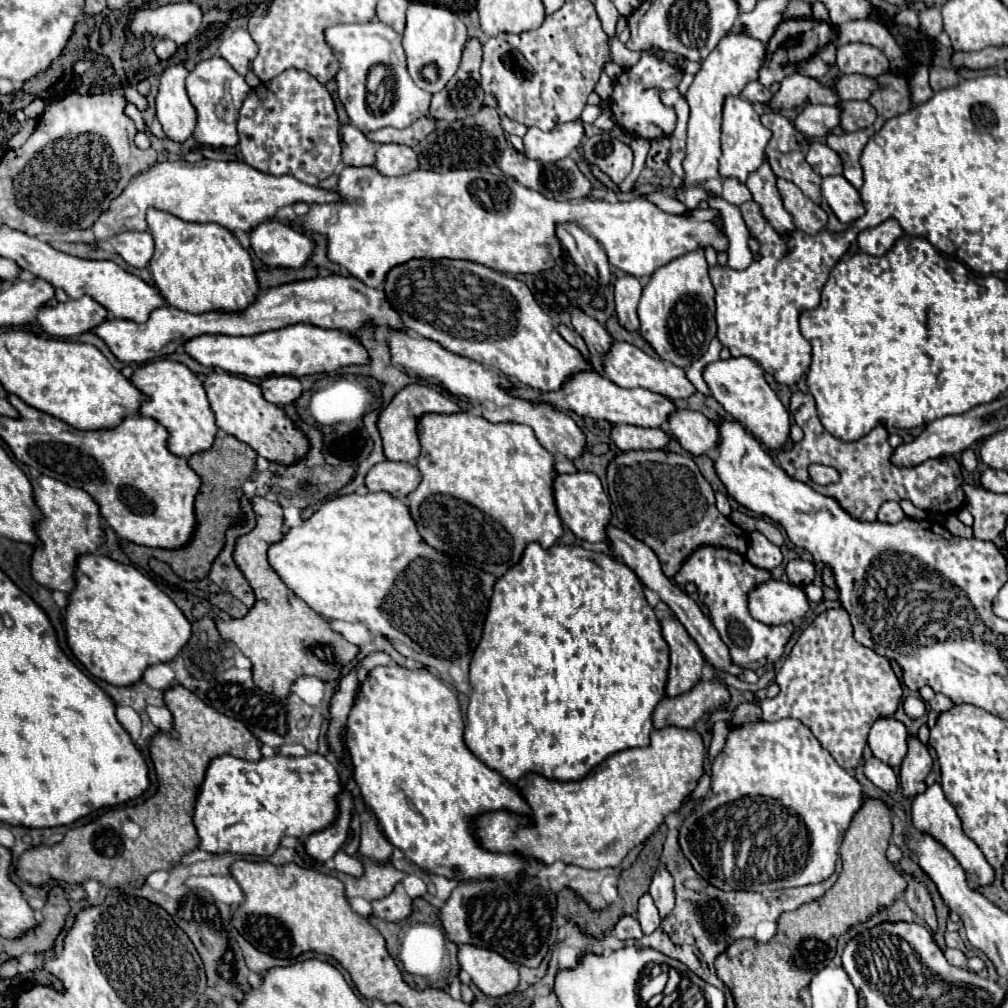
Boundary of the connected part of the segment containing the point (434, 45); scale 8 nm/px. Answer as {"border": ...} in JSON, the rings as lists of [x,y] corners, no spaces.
{"border":[[[410,3],[402,45],[408,55],[410,75],[420,89],[428,93],[444,89],[444,85],[460,65],[460,55],[466,41],[468,41],[466,25],[452,11],[424,3]]]}

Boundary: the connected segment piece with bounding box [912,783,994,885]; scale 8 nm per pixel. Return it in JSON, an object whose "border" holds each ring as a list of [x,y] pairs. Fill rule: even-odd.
{"border":[[[940,783],[930,785],[924,793],[918,793],[914,797],[912,823],[918,831],[928,831],[928,835],[936,835],[936,839],[940,839],[940,843],[944,843],[944,847],[948,847],[948,851],[952,851],[952,855],[958,859],[958,863],[966,869],[966,875],[978,875],[978,879],[976,879],[978,885],[990,885],[994,881],[992,865],[984,859],[984,853],[976,847],[976,843],[964,835],[960,817],[958,817],[956,809],[952,807],[952,803],[946,799]]]}

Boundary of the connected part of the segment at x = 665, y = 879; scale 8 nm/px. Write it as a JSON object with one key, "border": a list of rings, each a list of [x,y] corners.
{"border":[[[660,867],[654,873],[652,885],[650,885],[650,897],[654,899],[654,905],[658,907],[660,919],[664,919],[674,907],[674,883],[672,883],[672,875],[668,875],[666,867]]]}

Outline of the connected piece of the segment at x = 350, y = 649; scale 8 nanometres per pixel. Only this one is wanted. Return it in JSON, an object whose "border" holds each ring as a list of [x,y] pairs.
{"border":[[[254,497],[252,501],[256,511],[256,529],[238,539],[234,559],[256,591],[256,607],[252,607],[244,619],[218,621],[218,627],[220,635],[224,635],[228,641],[234,641],[252,661],[254,683],[262,691],[278,697],[290,697],[290,687],[298,677],[310,675],[318,677],[320,681],[336,681],[340,677],[340,667],[354,661],[360,649],[336,633],[328,619],[310,609],[292,591],[286,591],[286,585],[268,563],[268,547],[284,537],[282,507],[264,497]]]}

